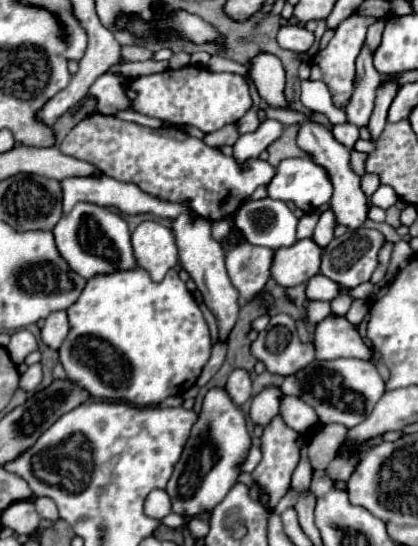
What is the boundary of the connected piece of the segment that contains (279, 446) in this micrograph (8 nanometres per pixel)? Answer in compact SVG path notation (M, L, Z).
M276 416L262 434L262 462L252 472L260 486L270 494L268 508L273 510L290 488L290 476L300 460L296 446L298 434Z

